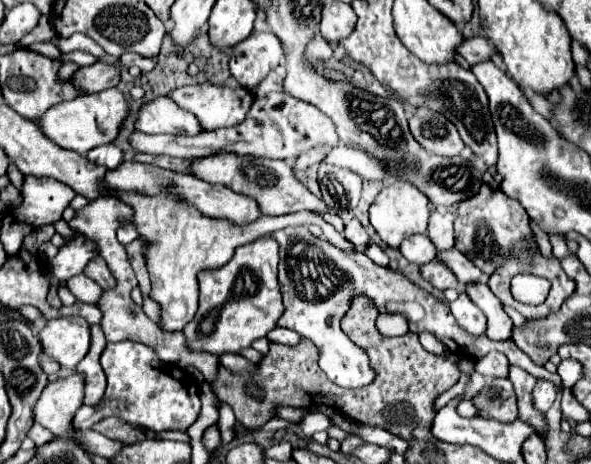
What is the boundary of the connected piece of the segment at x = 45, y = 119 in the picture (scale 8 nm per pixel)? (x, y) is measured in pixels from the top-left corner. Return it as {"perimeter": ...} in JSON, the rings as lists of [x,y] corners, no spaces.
{"perimeter":[[[111,88],[111,90],[97,92],[97,94],[81,94],[73,100],[63,100],[63,102],[51,106],[39,118],[39,128],[57,146],[75,150],[79,154],[87,154],[91,148],[113,142],[125,116],[127,116],[125,98],[117,88]]]}

